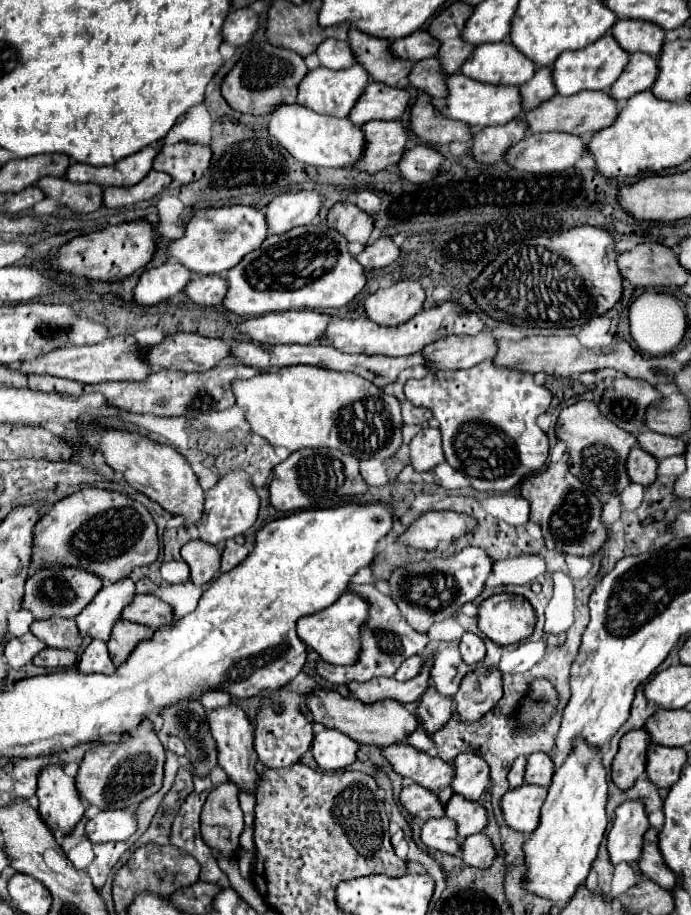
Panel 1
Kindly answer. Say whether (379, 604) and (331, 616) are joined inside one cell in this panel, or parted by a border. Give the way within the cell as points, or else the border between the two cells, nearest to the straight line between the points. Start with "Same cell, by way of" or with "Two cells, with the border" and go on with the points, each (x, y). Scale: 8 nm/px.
Two cells, with the border (321, 660), (332, 665), (350, 666), (360, 658), (362, 627), (369, 619), (369, 603), (365, 597), (349, 590)

